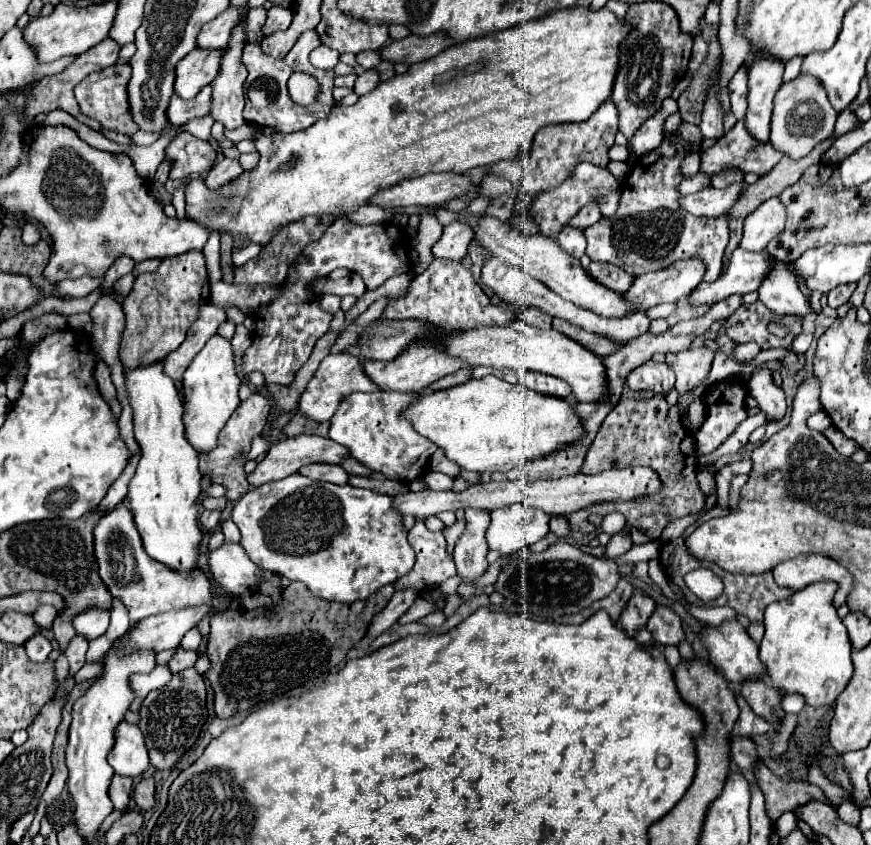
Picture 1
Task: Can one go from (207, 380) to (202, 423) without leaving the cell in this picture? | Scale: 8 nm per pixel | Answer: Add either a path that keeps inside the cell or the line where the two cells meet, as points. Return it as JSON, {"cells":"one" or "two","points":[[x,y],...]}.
{"cells":"one","points":[[215,400]]}

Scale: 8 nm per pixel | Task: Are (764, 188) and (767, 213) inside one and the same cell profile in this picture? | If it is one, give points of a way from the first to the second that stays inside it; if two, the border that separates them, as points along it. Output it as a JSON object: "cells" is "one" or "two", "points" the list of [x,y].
{"cells":"two","points":[[738,247],[743,236],[743,223],[745,223],[745,219],[758,206],[766,203],[766,200],[779,197]]}

